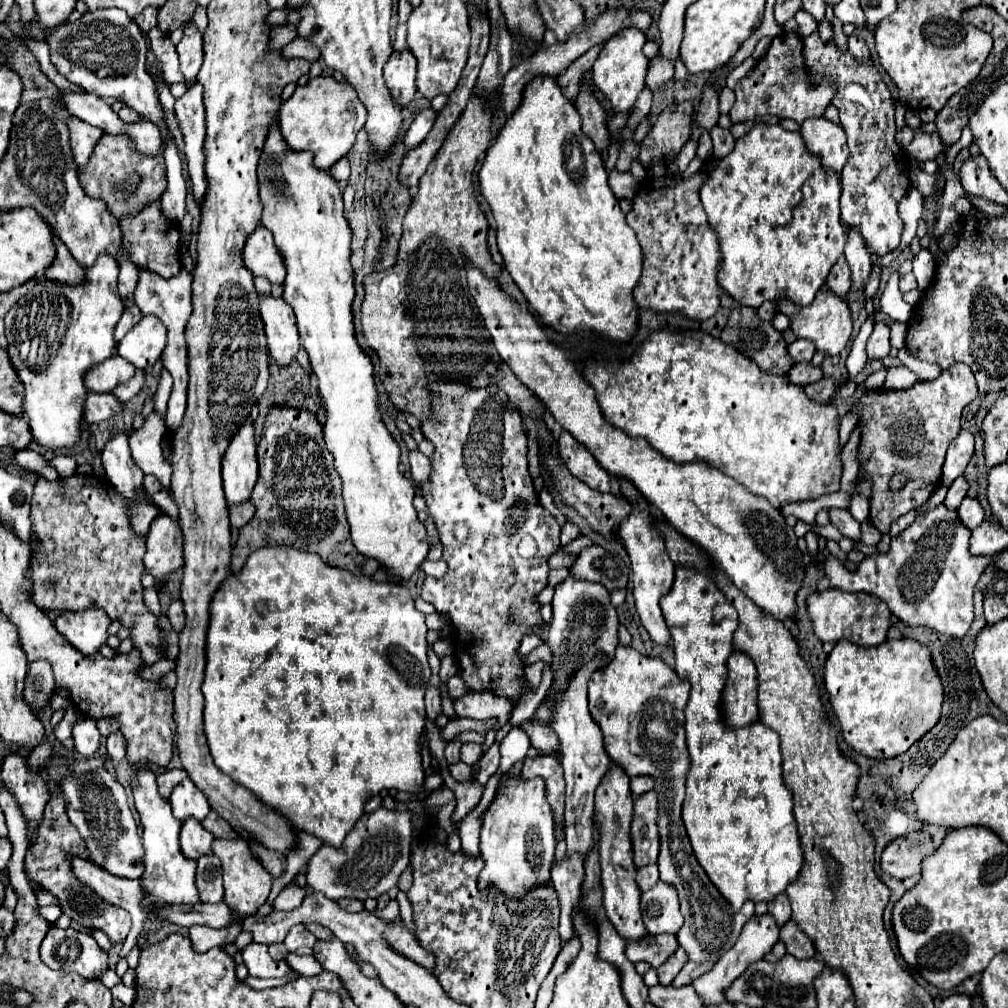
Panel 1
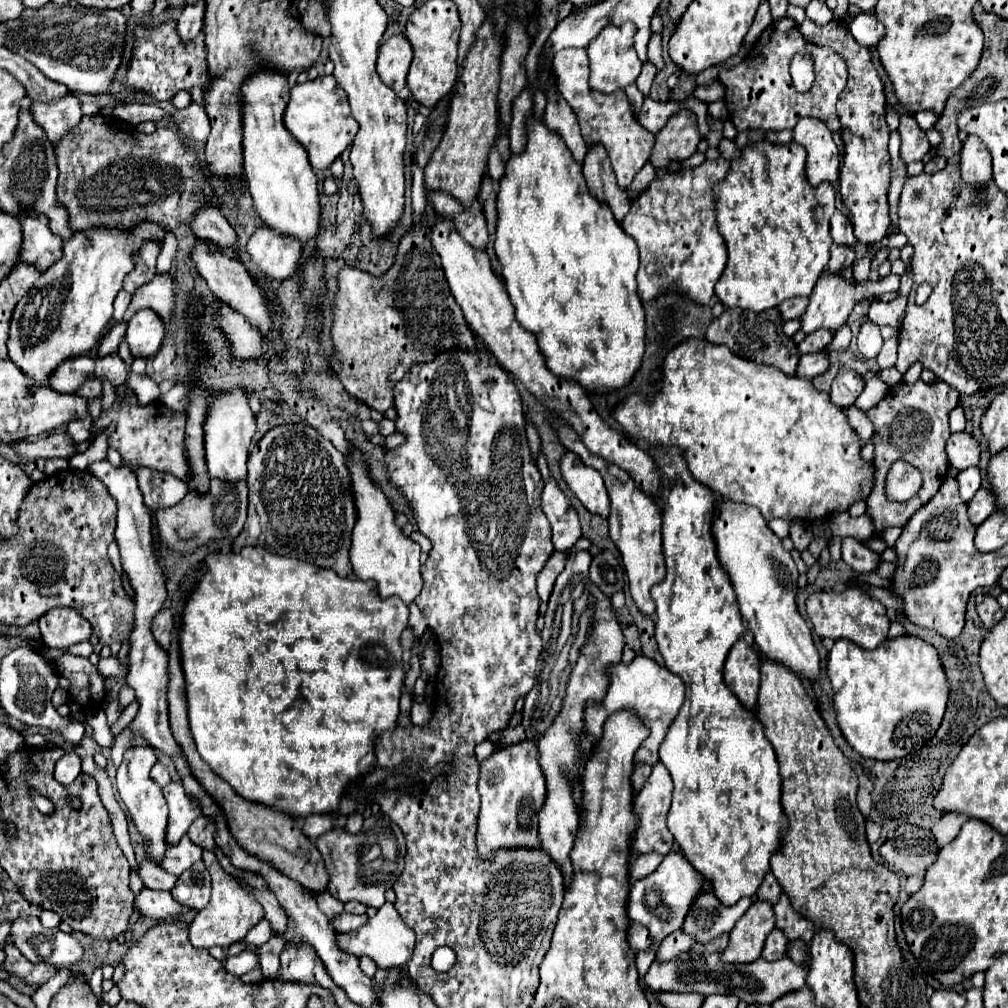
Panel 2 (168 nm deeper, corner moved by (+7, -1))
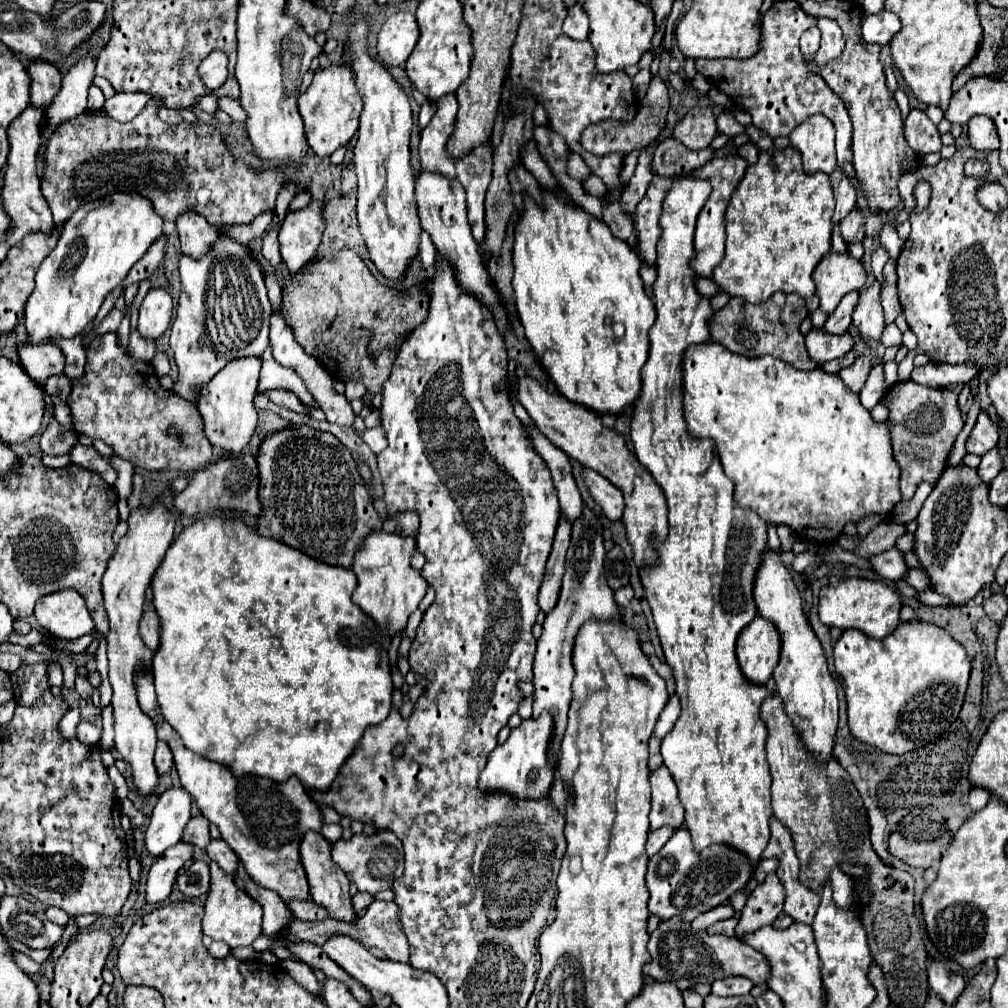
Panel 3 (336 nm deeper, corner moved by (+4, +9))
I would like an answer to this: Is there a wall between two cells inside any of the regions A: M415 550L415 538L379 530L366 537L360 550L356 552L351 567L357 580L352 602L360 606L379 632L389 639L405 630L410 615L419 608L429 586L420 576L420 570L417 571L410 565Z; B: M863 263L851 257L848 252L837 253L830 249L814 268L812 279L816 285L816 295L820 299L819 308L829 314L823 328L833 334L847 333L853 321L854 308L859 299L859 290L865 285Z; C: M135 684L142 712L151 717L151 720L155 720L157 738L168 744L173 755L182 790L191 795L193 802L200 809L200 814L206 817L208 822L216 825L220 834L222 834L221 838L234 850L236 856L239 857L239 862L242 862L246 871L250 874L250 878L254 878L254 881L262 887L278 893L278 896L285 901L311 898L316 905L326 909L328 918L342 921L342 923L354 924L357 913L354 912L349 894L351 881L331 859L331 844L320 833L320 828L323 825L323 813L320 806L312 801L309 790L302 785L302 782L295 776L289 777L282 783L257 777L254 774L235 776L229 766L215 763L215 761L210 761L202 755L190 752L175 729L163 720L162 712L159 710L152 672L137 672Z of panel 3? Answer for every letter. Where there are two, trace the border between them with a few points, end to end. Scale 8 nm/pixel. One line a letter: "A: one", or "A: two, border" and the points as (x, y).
A: one
B: two, border (858, 290), (854, 289), (848, 292), (829, 314)
C: two, border (319, 832), (309, 831), (299, 844), (299, 855), (307, 880), (309, 897)

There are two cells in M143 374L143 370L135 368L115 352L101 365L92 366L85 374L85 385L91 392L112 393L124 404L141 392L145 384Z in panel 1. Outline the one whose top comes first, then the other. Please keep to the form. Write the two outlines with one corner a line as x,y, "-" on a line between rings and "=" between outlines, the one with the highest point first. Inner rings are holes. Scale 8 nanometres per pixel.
117,352
101,365
92,366
85,374
86,389
91,392
112,393
116,386
134,377
137,368
120,357
=
137,369
134,377
116,386
116,388
112,390
112,395
123,404
130,401
131,398
137,396
141,392
142,386
145,384
143,374
143,370

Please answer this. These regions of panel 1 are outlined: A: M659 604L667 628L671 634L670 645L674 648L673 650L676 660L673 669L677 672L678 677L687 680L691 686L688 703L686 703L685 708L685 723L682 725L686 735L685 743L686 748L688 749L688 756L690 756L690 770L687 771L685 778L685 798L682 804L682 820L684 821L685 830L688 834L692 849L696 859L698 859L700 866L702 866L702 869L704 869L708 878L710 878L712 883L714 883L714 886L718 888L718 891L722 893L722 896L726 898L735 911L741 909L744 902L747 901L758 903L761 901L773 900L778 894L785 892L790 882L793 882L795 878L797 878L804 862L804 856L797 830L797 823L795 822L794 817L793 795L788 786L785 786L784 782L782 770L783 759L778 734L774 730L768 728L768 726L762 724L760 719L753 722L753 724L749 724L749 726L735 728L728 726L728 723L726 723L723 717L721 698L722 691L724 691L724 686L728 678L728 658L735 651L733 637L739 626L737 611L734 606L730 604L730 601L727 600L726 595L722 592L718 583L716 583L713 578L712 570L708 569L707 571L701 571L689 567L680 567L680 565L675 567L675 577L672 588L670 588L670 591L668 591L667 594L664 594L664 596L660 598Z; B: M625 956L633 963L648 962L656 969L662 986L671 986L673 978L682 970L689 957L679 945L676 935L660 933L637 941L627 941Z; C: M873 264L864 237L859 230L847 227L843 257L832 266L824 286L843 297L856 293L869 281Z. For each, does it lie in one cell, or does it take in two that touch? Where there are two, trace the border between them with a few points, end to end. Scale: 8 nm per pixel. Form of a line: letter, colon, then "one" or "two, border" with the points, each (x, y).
A: one
B: two, border (679, 945), (661, 964), (654, 968)
C: two, border (843, 257), (850, 268), (851, 292)

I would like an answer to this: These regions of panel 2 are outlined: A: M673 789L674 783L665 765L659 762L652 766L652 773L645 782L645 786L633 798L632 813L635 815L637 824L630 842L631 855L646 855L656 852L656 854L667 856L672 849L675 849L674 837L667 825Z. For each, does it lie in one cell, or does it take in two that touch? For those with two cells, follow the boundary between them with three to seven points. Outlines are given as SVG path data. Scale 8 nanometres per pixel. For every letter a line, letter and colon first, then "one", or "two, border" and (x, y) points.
A: one

